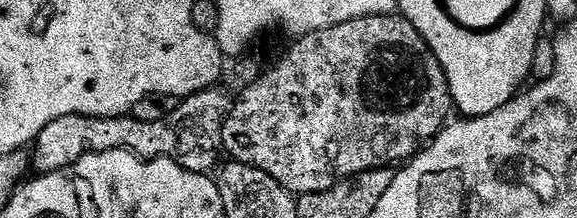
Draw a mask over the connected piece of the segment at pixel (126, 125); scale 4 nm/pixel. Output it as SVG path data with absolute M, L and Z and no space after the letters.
M220 88L202 90L196 94L190 94L178 103L174 111L164 116L163 119L142 123L130 116L121 118L98 118L97 116L60 116L53 120L53 124L45 124L33 143L31 165L36 175L52 174L58 170L64 170L77 160L81 160L86 154L100 154L101 152L113 152L114 150L127 150L139 158L168 158L181 168L185 168L194 174L207 174L216 169L221 158L223 148L223 129L227 114L233 105L232 99L227 99L227 94Z

